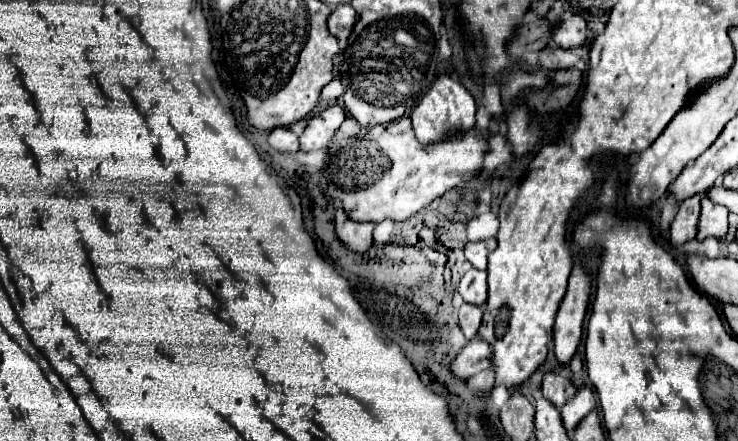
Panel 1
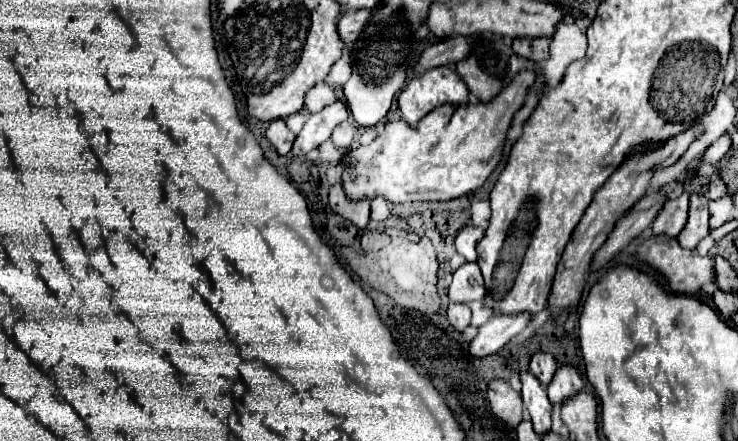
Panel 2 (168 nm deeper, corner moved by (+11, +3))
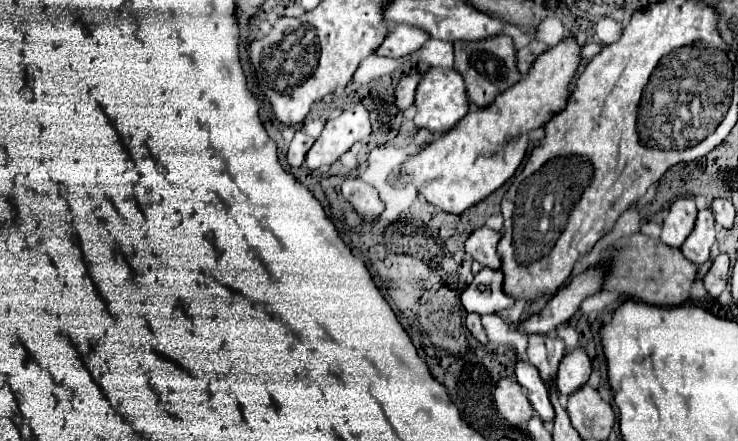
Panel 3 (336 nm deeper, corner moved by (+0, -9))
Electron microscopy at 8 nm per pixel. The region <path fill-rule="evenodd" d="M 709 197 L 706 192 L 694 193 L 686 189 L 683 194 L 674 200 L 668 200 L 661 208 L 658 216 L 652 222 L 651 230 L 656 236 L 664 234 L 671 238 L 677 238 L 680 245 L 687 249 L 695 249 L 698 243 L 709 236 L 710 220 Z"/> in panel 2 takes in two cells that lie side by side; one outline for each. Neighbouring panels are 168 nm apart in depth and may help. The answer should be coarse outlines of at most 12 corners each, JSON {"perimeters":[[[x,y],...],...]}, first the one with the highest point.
{"perimeters":[[[691,192],[668,200],[652,222],[656,236],[677,238],[688,221]],[[691,192],[688,221],[677,240],[695,249],[709,236],[709,197]]]}

